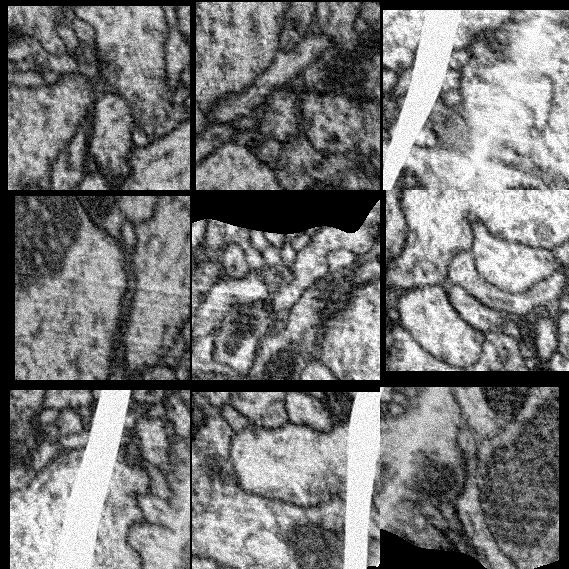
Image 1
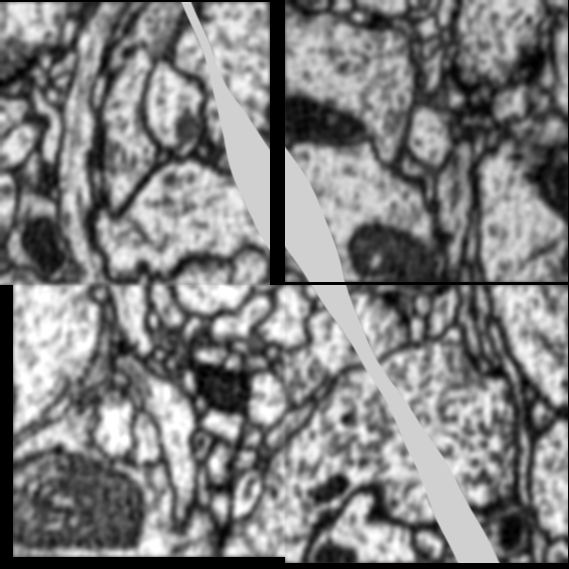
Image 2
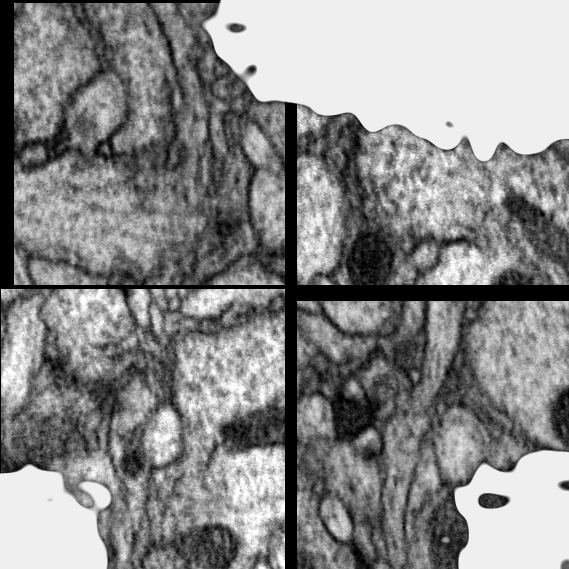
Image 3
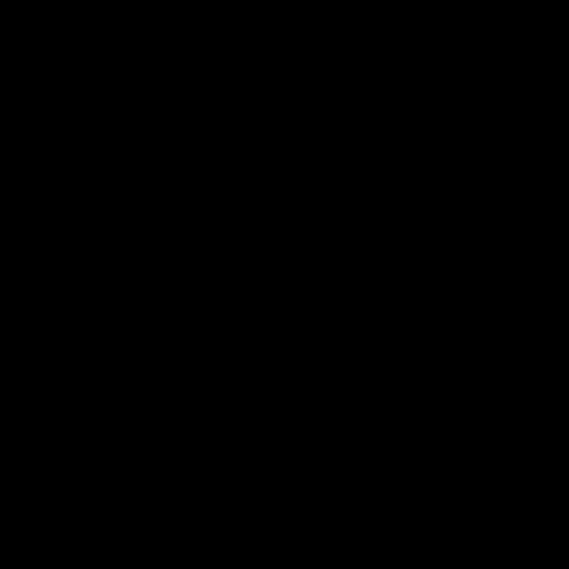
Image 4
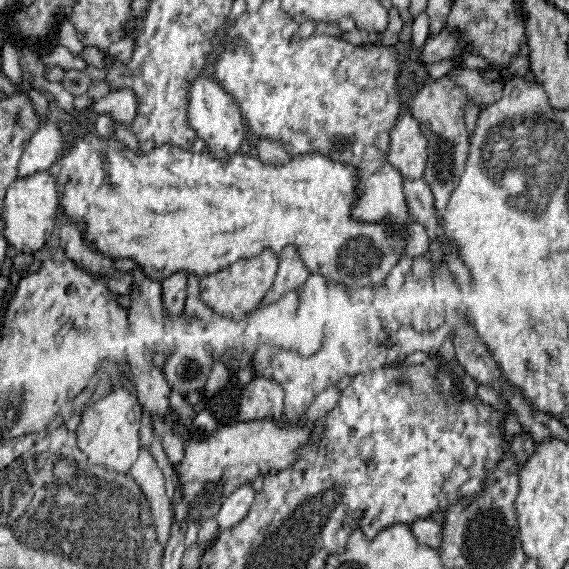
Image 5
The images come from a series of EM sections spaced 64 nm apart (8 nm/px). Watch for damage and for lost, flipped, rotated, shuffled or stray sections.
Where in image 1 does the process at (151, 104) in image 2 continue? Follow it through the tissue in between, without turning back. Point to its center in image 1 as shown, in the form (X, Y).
(113, 126)

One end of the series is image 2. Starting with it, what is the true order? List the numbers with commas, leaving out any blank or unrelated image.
2, 3, 5, 1

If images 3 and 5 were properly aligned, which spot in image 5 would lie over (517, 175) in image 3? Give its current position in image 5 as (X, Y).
(340, 457)

